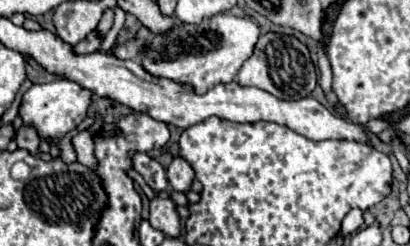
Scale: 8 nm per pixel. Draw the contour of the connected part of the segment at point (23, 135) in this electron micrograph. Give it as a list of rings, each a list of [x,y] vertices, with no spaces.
[[[20,127],[18,135],[16,135],[16,143],[18,143],[18,149],[24,149],[28,151],[30,155],[40,155],[38,151],[38,145],[40,145],[40,137],[36,137],[36,131],[34,129],[24,129]]]

